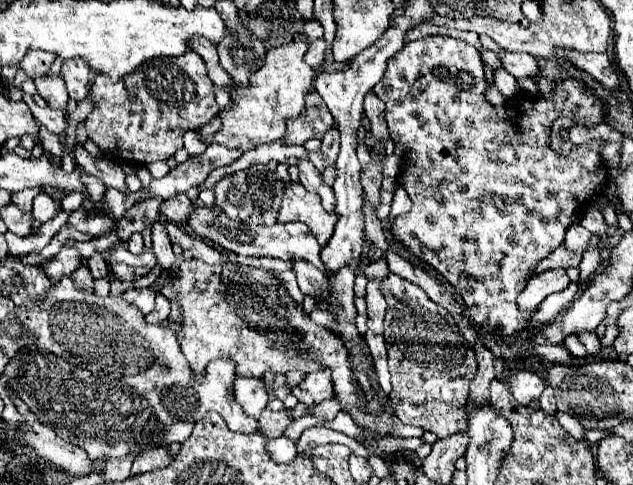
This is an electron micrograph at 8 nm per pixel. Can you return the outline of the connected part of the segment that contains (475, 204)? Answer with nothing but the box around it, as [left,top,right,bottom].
[375,36,607,336]

